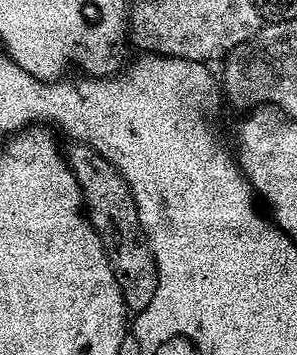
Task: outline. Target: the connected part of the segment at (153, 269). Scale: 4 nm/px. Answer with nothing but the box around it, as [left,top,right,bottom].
[68,145,158,313]

